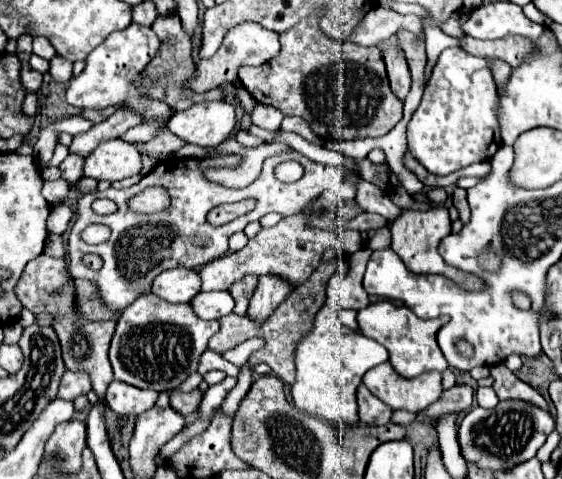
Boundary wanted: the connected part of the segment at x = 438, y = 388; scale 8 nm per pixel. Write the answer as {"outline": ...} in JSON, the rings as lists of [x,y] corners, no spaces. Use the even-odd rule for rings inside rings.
{"outline":[[[390,362],[378,364],[378,368],[368,370],[362,382],[392,410],[408,410],[414,414],[436,402],[442,392],[442,374],[424,372],[408,380],[398,376]]]}

